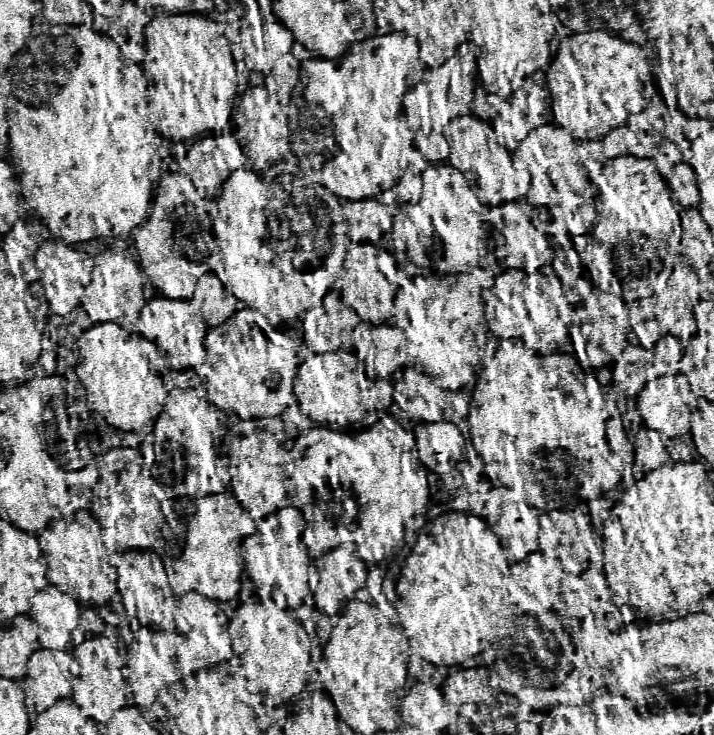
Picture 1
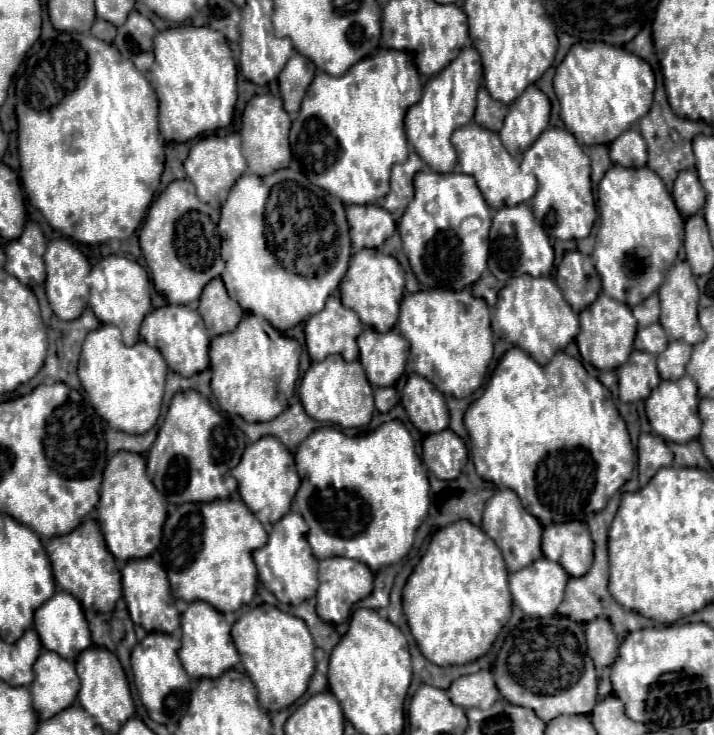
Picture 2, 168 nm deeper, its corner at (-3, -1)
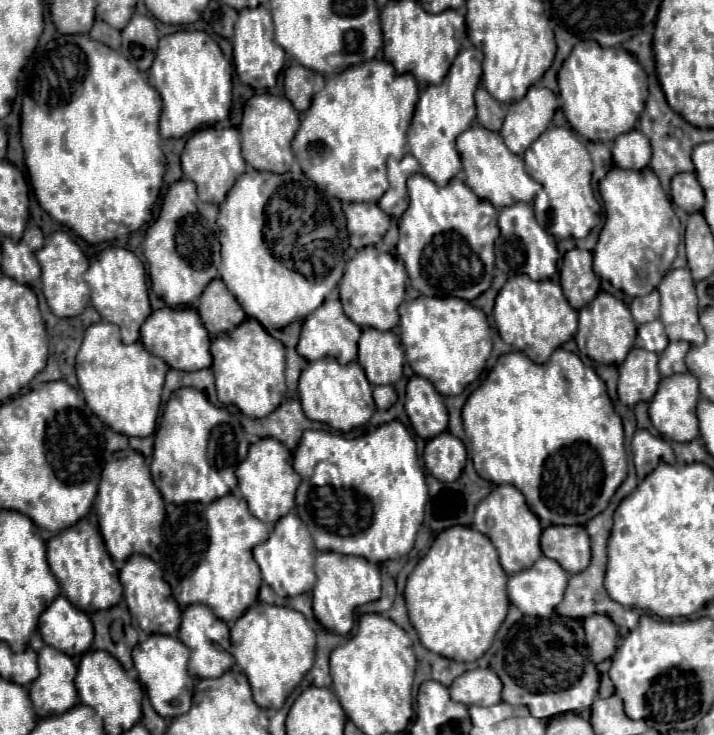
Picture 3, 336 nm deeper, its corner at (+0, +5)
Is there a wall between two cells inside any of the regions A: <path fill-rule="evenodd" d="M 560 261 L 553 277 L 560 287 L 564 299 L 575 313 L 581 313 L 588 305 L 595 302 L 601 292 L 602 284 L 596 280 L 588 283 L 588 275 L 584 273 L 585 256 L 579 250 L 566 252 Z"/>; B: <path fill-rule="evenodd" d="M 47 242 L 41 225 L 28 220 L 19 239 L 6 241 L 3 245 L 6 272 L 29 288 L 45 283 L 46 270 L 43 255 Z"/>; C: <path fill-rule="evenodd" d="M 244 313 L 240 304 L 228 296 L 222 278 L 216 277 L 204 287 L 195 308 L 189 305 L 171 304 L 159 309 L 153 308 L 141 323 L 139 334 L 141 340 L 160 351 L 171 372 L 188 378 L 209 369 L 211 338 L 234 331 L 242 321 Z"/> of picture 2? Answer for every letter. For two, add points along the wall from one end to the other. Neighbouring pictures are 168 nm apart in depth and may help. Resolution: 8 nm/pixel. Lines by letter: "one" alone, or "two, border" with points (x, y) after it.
A: one
B: one
C: two, border (195, 308), (203, 321), (207, 333), (211, 337)

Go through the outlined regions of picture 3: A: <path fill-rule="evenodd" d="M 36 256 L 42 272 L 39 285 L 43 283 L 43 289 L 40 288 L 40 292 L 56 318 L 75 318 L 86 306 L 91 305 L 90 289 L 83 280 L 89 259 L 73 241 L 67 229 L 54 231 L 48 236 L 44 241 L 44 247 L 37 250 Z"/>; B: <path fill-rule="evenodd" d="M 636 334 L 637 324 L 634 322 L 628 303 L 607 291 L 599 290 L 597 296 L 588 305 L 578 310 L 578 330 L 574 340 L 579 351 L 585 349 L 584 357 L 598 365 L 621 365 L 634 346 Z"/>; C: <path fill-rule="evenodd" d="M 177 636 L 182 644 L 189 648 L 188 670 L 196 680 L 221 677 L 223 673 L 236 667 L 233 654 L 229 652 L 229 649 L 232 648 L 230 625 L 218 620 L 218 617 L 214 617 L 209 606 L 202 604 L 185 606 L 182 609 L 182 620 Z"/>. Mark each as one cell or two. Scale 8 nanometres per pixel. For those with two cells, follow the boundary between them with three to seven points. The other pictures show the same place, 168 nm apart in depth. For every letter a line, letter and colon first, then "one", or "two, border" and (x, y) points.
A: one
B: one
C: one

